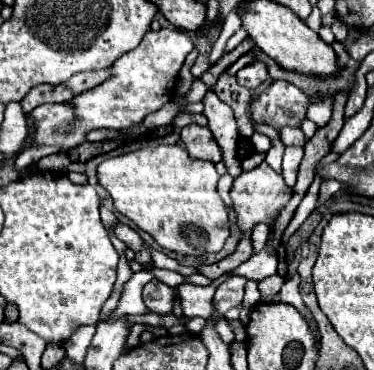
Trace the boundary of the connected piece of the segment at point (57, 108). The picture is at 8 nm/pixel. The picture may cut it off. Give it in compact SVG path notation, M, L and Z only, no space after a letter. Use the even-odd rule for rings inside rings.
M148 31L148 35L144 35L144 39L134 51L124 53L112 65L112 77L108 81L74 97L74 107L68 103L48 103L38 105L32 113L26 115L28 127L36 127L36 145L56 145L62 151L68 151L84 143L84 135L92 129L126 129L138 125L148 113L158 111L174 97L178 73L192 49L192 39L184 31Z

